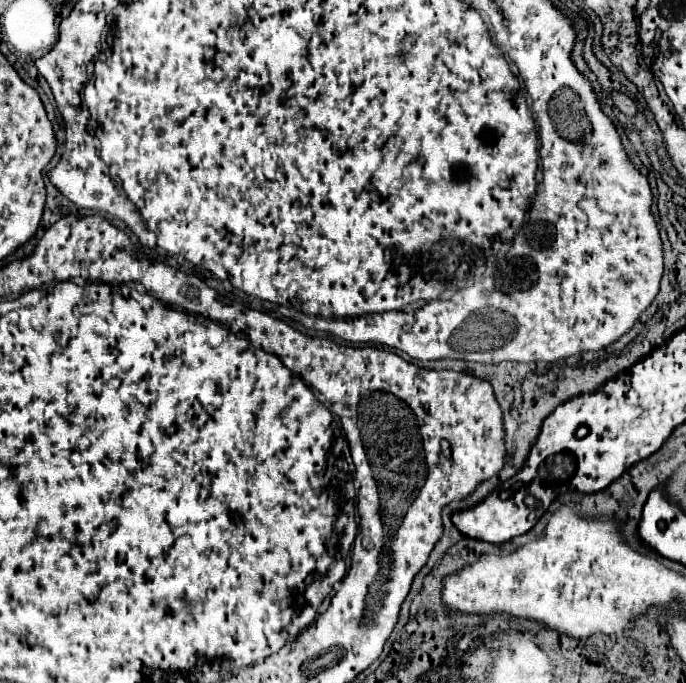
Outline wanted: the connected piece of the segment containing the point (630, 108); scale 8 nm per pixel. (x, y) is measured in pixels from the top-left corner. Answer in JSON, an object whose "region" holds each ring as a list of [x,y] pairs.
{"region":[[[616,92],[612,98],[614,98],[614,106],[620,112],[624,112],[626,116],[636,116],[638,114],[638,106],[636,106],[636,102],[632,98],[628,98],[628,96],[620,94],[620,92]]]}

